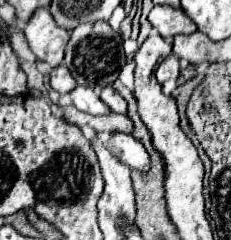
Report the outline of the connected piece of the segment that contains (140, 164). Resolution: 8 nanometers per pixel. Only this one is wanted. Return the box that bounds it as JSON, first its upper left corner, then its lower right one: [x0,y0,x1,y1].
[109,131,151,175]

